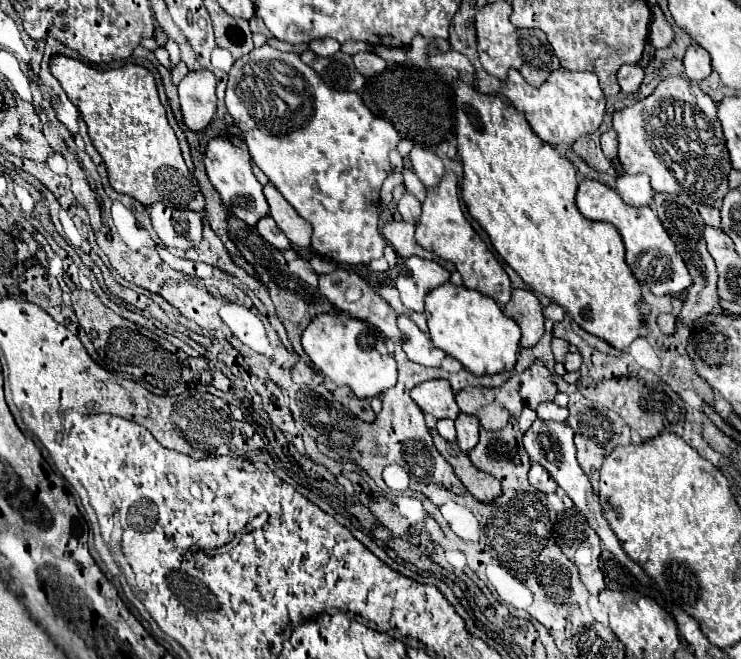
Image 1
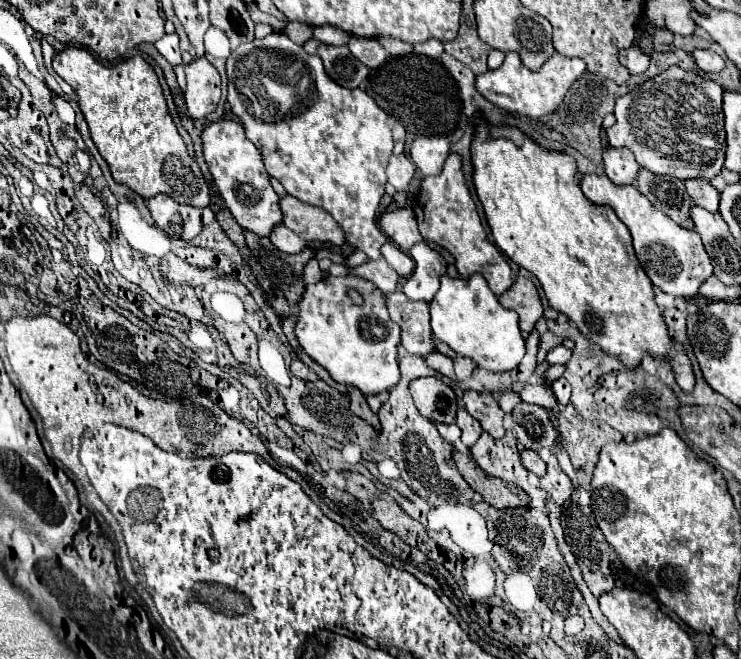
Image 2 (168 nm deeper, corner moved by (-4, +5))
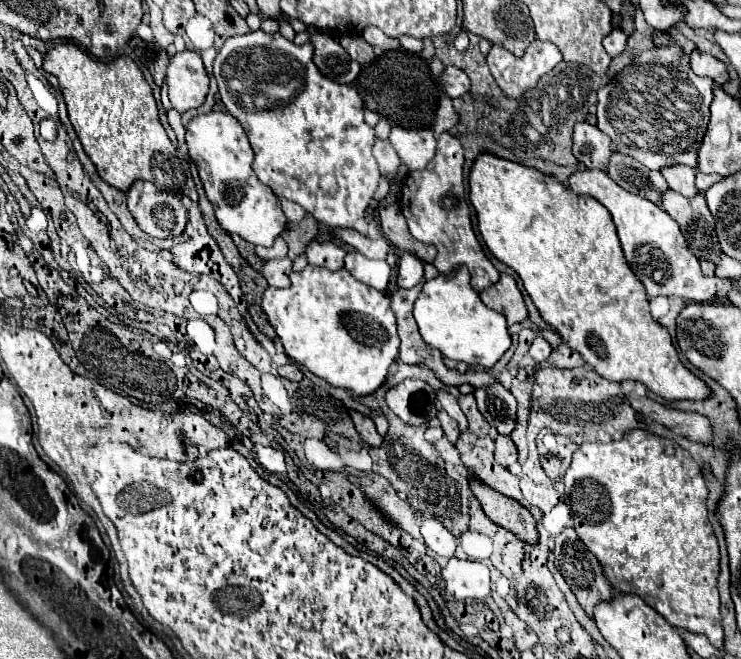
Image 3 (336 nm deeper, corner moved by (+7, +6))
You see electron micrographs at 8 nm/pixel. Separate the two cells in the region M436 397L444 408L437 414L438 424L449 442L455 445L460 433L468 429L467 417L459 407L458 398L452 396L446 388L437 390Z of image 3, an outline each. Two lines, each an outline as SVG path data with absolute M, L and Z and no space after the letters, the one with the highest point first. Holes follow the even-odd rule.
M446 388L437 390L436 397L437 400L441 402L441 406L444 408L445 412L458 423L460 433L468 429L467 417L463 414L461 407L459 407L458 398L452 396L452 393L448 392Z
M445 410L439 411L437 414L438 418L438 424L440 425L440 428L443 430L444 435L448 438L449 442L451 444L455 445L455 442L457 442L457 439L460 435L460 429L459 425L456 421L454 421L454 418L451 418Z

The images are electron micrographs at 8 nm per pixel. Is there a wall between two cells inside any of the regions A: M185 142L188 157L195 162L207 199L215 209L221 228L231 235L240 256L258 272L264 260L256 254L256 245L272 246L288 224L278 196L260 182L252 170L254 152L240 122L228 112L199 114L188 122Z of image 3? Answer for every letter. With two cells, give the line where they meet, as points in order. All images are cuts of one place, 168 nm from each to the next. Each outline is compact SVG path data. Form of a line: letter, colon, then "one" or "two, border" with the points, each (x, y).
A: two, border (231, 235), (237, 233), (246, 241), (256, 244)

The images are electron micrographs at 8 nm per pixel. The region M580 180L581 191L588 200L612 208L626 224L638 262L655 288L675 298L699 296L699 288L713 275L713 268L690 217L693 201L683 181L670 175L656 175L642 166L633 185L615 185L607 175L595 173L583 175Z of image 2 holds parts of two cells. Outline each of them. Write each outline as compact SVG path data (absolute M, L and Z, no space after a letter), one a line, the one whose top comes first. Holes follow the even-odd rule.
M640 166L635 187L669 219L686 229L695 230L690 217L693 201L683 181L670 175L656 175Z
M595 173L580 177L580 188L588 200L596 205L612 208L615 215L626 224L633 239L633 248L640 266L655 288L675 298L699 296L699 288L713 275L710 256L702 246L698 232L686 229L659 211L638 188L633 185L615 185L607 175Z

